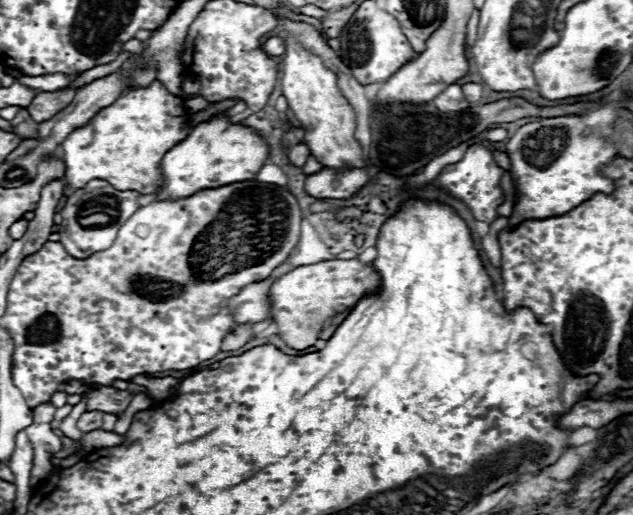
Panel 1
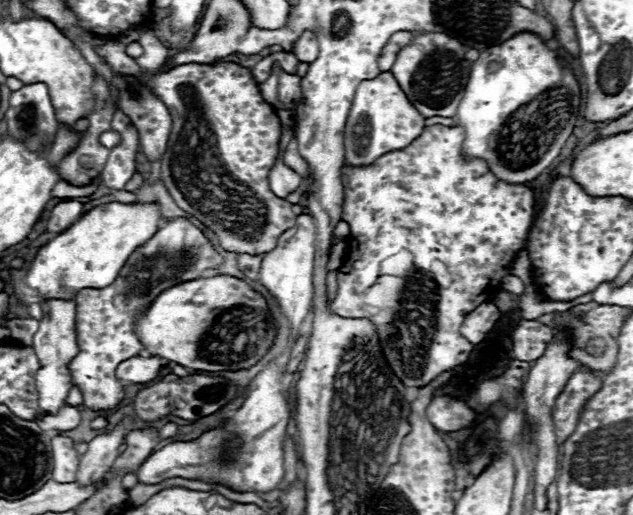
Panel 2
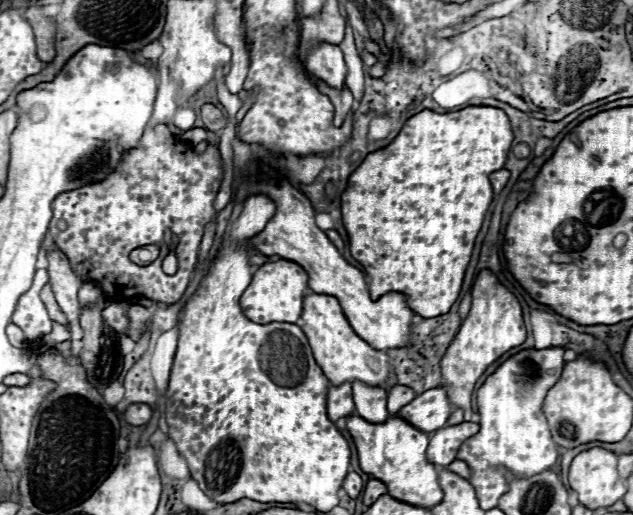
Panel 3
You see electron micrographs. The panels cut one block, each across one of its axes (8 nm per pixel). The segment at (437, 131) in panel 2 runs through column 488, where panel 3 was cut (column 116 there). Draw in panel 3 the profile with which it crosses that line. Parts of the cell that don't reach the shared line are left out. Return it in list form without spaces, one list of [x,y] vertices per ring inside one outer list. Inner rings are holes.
[[[144,132],[140,146],[134,150],[128,150],[120,162],[120,166],[102,182],[64,192],[52,202],[54,216],[50,220],[50,236],[58,244],[58,248],[68,256],[72,270],[82,278],[82,282],[102,282],[102,292],[108,298],[126,300],[144,296],[148,300],[154,300],[158,304],[174,304],[182,298],[186,286],[190,282],[190,274],[196,266],[198,258],[198,246],[202,240],[202,228],[214,218],[214,198],[222,182],[222,158],[216,150],[216,146],[208,146],[204,154],[196,154],[192,148],[184,146],[180,140],[172,136],[156,136],[156,132]],[[170,228],[174,234],[180,236],[180,244],[176,248],[178,256],[178,272],[174,276],[168,276],[162,272],[162,260],[168,254],[166,244],[162,242],[164,230]],[[146,244],[158,244],[160,256],[148,266],[138,266],[130,262],[128,254],[134,248],[146,246]]]

